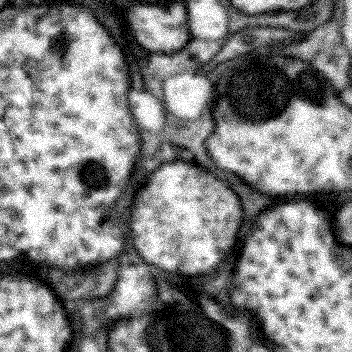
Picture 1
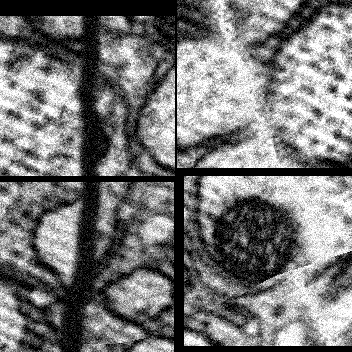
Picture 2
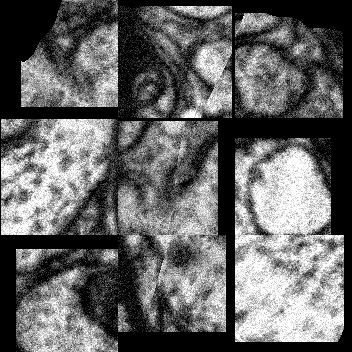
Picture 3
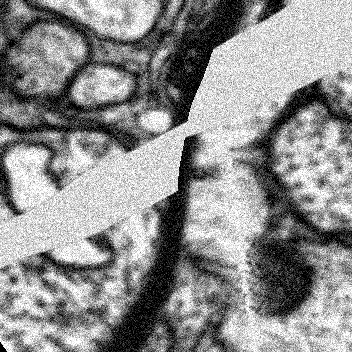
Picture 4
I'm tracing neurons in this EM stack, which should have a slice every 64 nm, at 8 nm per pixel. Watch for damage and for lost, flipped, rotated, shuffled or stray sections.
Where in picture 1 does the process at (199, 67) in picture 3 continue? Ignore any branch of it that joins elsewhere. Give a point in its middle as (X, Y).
(161, 28)

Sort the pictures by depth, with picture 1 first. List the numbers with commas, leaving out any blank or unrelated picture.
1, 4, 2, 3

